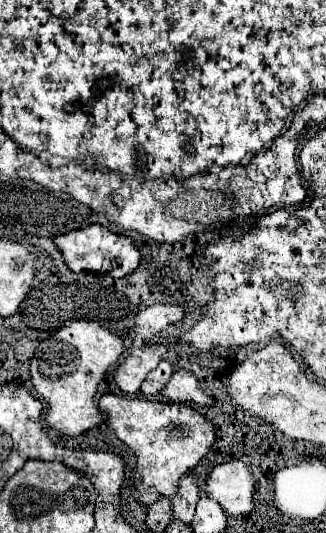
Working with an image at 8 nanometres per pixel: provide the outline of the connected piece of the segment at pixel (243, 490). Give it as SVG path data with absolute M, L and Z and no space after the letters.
M241 460L219 464L205 480L203 494L215 500L227 516L241 516L253 508L251 468Z

